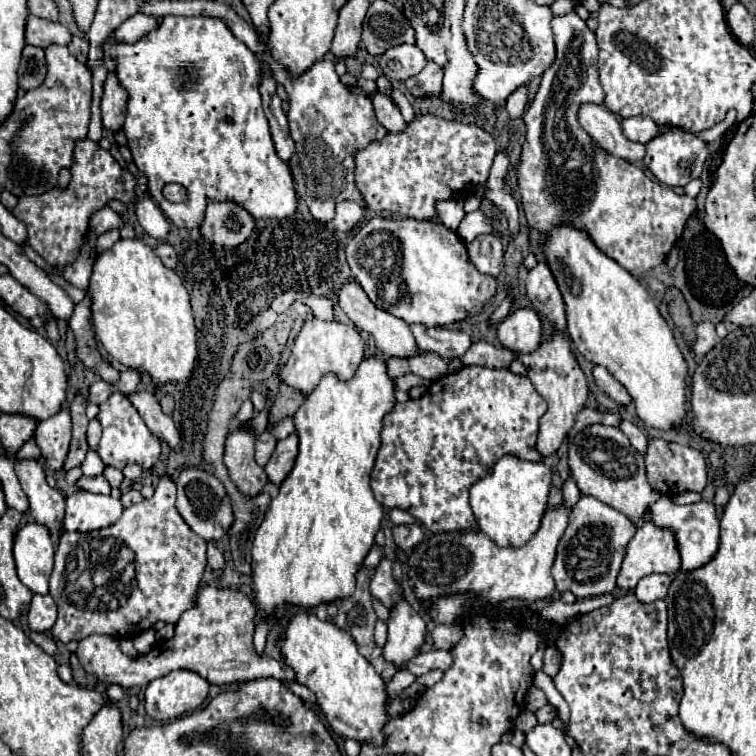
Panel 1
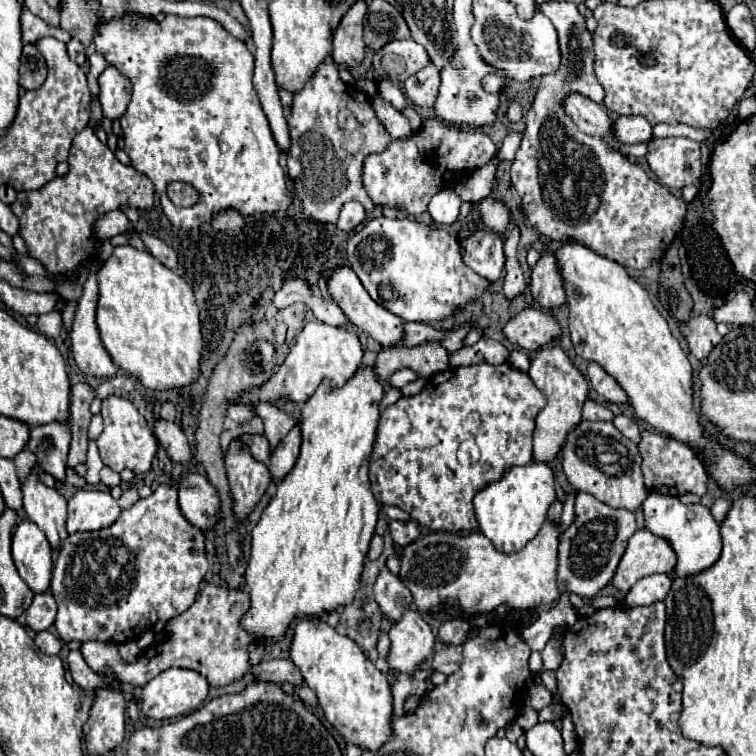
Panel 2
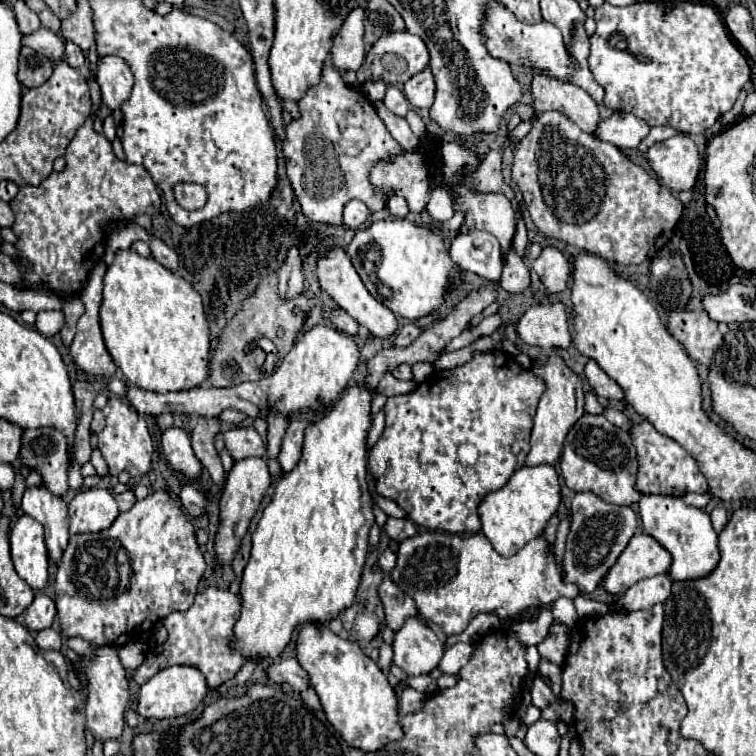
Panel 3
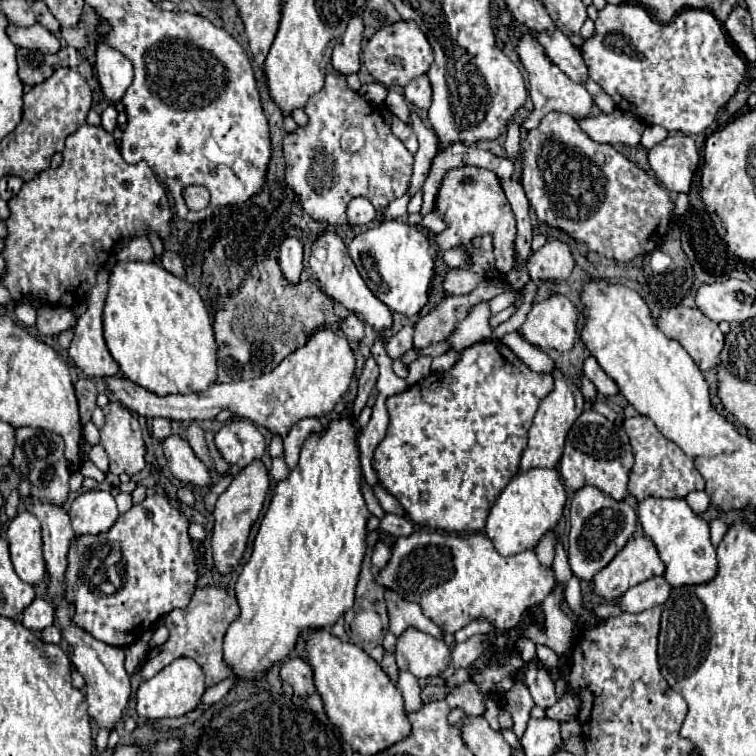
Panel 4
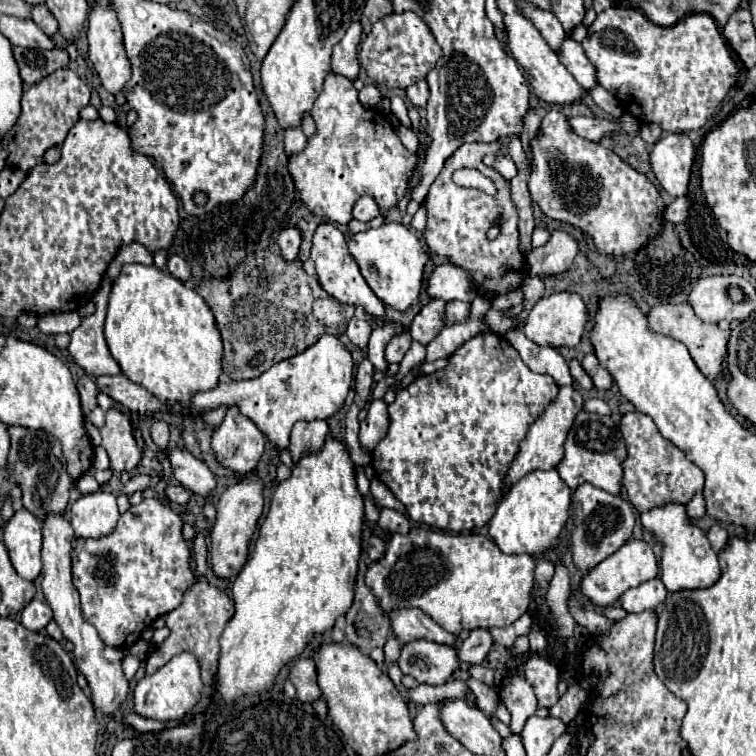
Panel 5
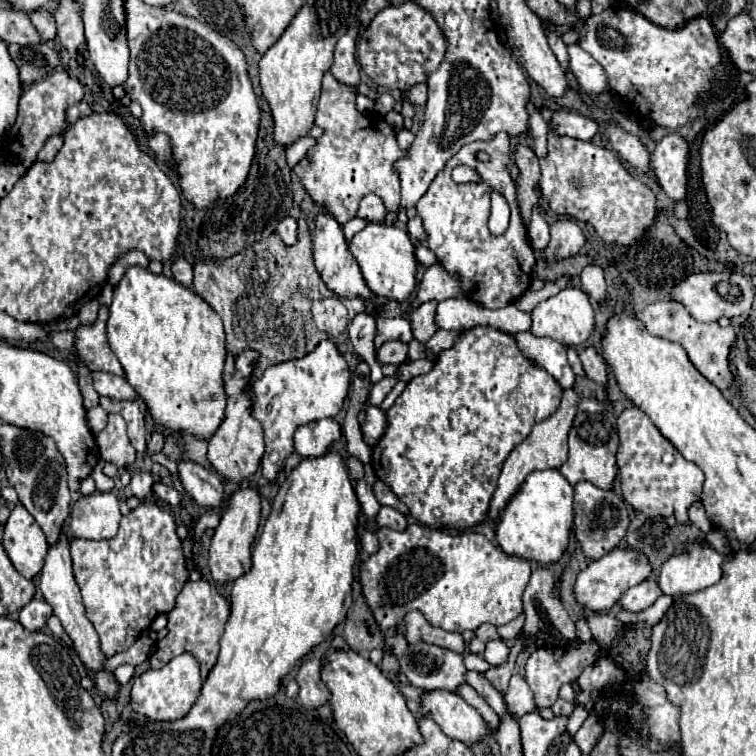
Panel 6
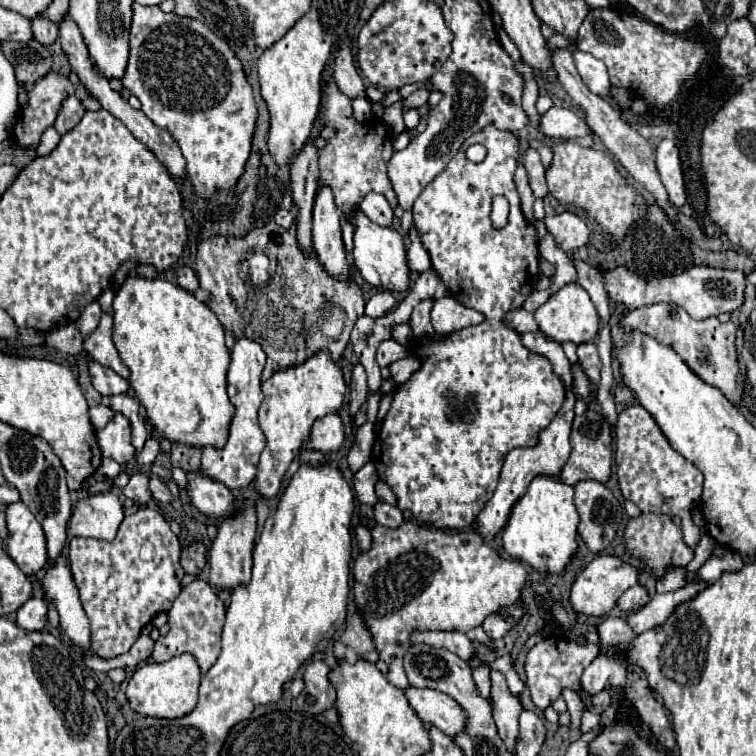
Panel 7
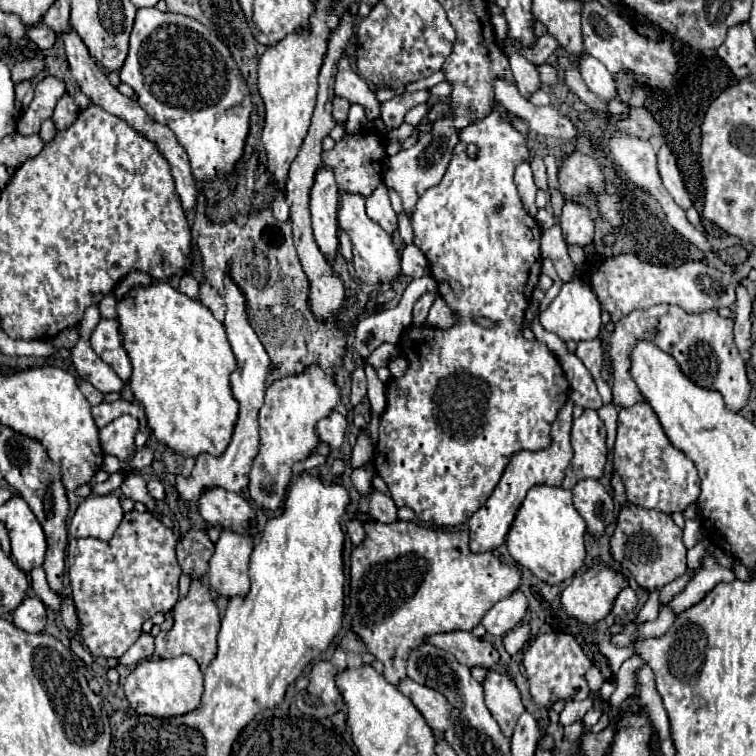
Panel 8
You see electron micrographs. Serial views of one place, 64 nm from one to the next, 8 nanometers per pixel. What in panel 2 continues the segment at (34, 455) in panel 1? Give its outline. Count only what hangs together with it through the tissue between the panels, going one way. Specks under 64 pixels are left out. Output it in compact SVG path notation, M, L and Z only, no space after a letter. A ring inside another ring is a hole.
M22 450L14 458L14 464L16 464L16 474L18 474L18 480L20 480L20 488L22 488L26 478L28 478L28 472L36 466L36 456L32 456L32 452L28 452L28 450Z

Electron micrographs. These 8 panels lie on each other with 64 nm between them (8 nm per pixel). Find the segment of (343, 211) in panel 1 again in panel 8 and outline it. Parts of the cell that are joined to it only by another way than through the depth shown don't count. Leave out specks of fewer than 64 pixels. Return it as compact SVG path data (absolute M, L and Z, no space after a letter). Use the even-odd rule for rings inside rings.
M380 184L366 200L366 212L368 216L380 224L390 236L396 232L398 228L398 214L392 210L390 206L390 198L388 198L388 188L384 184Z

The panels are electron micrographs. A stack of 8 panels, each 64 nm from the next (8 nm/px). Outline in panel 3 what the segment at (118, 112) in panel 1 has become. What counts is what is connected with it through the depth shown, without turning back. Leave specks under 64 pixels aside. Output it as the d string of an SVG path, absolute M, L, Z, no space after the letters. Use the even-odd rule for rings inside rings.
M100 56L96 80L100 84L102 98L110 112L122 106L122 102L130 96L134 84L130 66L118 56Z

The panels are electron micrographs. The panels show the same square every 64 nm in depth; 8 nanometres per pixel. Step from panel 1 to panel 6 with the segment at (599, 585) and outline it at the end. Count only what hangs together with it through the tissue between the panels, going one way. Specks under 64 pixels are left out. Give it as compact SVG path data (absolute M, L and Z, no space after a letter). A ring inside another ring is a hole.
M578 482L574 486L576 494L574 494L574 512L576 512L576 538L580 542L582 552L592 558L598 560L600 556L608 554L626 534L630 518L628 518L628 508L624 504L624 500L620 496L616 496L612 490L602 490L598 486L594 486L592 482Z

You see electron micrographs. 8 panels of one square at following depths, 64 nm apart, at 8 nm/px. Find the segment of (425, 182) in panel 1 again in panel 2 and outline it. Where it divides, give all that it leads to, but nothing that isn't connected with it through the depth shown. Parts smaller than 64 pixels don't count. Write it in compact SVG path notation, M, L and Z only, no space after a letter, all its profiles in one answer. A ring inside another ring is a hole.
M426 120L422 132L414 132L408 140L392 140L384 152L366 158L364 186L376 206L402 206L408 214L418 216L426 212L430 198L448 186L452 172L476 170L494 154L494 142L480 130L460 130L438 120ZM428 160L432 160L432 164Z

